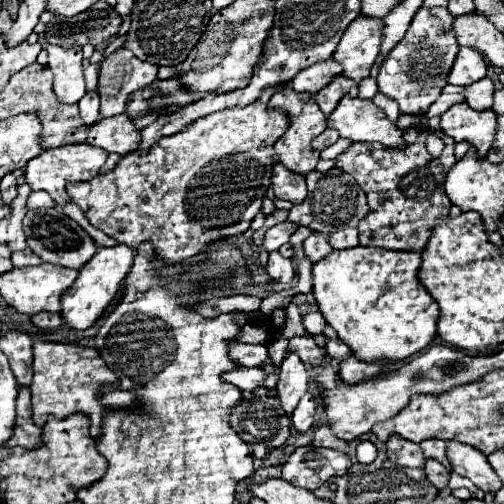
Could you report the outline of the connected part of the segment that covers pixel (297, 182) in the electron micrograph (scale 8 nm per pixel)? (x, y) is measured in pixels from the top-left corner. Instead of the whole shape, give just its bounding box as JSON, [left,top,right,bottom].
[272,162,308,204]

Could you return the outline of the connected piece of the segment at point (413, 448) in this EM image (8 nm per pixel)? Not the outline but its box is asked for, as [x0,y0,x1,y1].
[386,436,426,468]

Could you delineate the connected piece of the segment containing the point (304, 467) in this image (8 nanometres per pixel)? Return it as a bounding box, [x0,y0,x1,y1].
[282,446,350,490]

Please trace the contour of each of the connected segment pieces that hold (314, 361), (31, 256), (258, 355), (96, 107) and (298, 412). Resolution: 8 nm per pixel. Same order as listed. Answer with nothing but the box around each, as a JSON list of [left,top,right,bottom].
[[288,334,326,368],[12,248,42,268],[230,342,268,366],[78,92,100,128],[292,392,316,432]]

